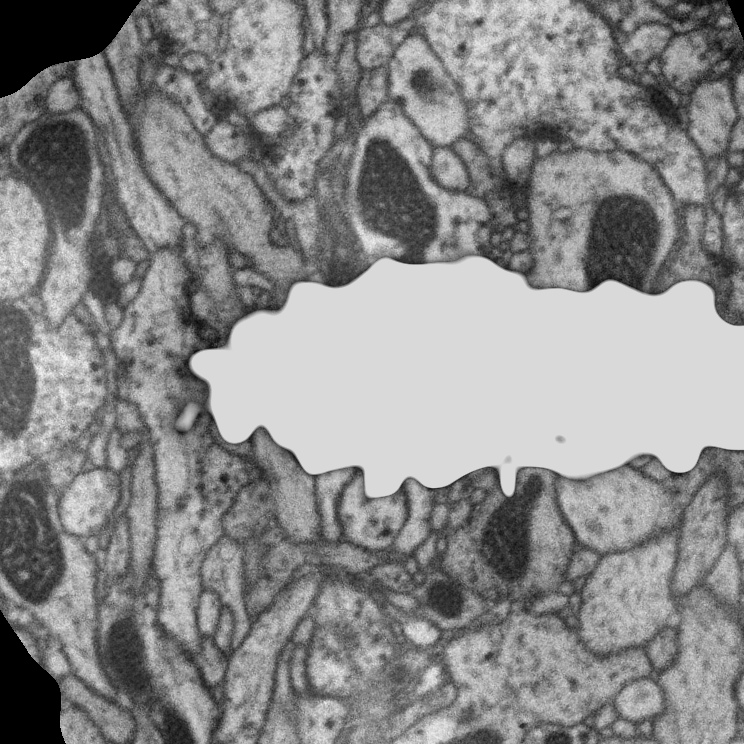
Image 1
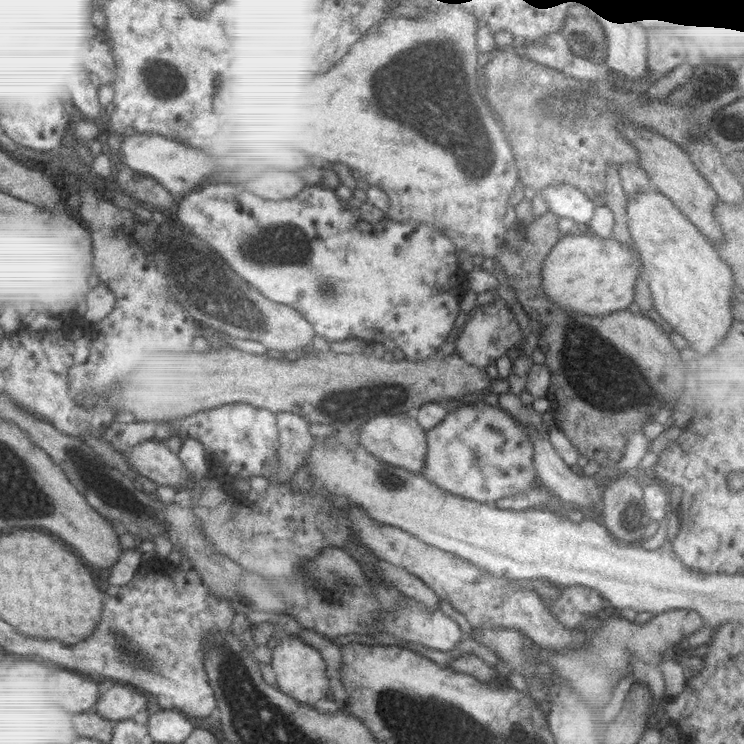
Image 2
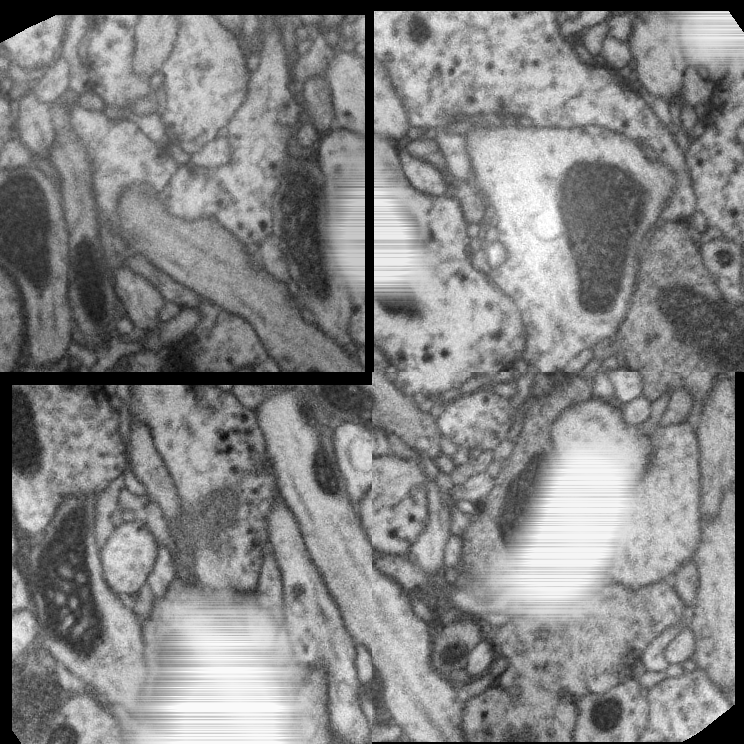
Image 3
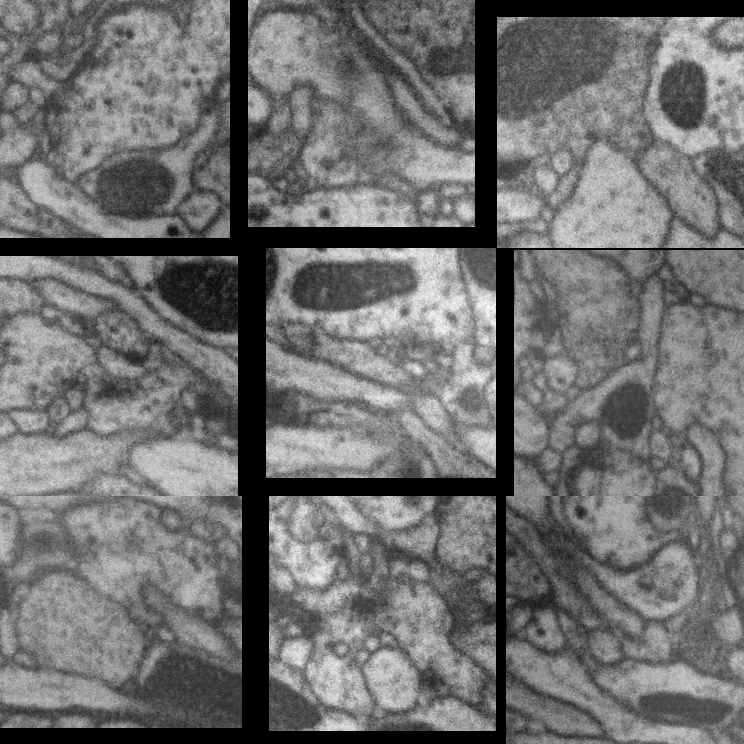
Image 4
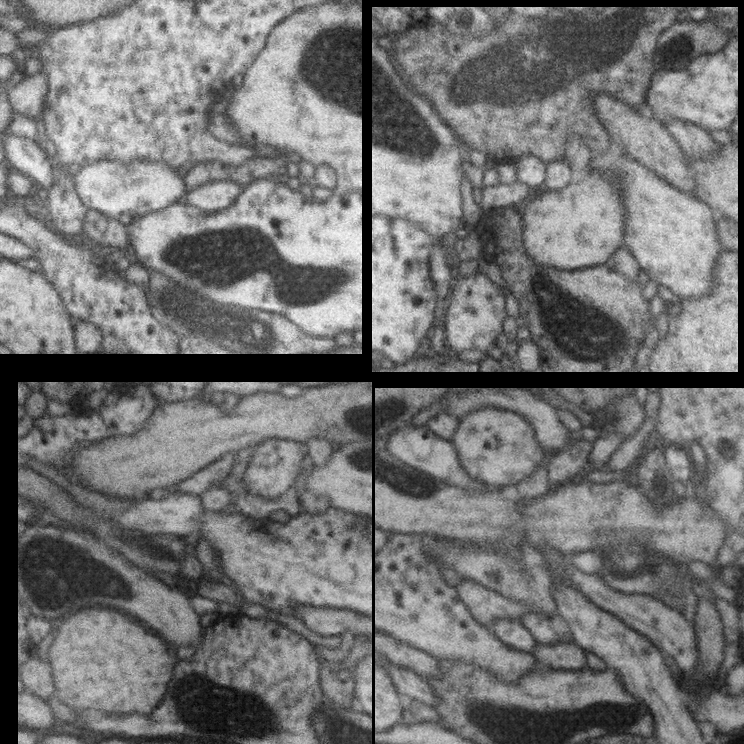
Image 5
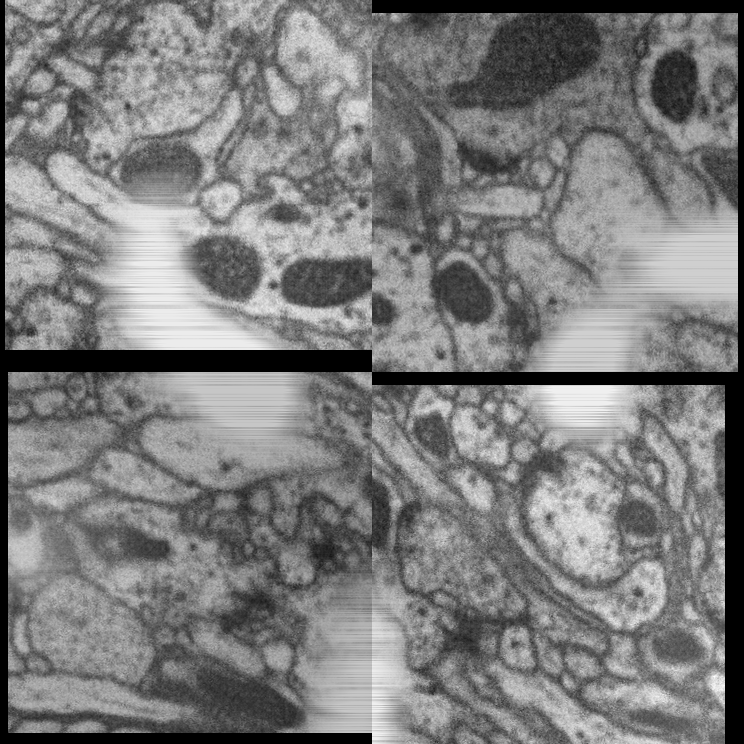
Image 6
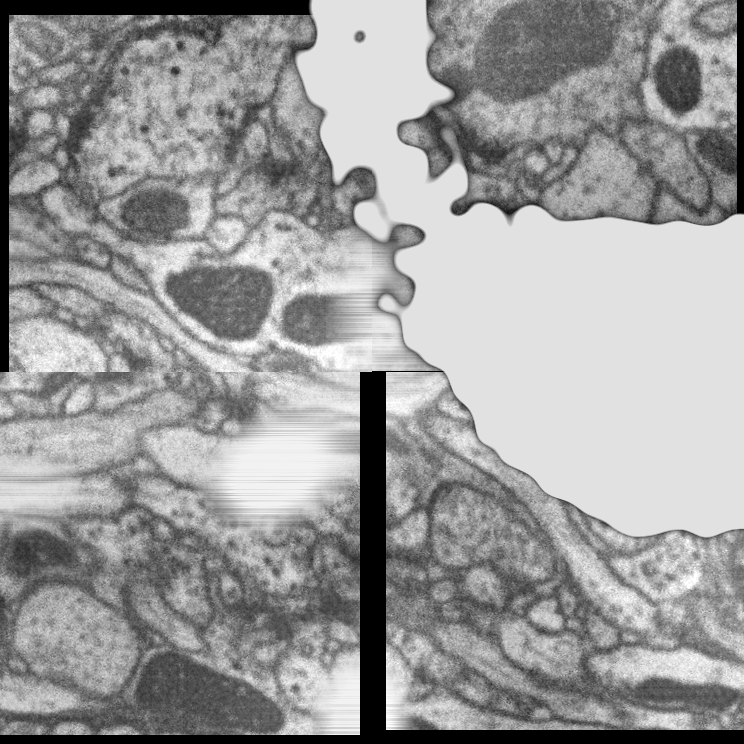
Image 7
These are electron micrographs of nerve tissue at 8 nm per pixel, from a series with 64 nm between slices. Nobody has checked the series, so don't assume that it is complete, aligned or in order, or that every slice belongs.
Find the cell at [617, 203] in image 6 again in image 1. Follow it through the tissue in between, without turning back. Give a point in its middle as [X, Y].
[610, 508]

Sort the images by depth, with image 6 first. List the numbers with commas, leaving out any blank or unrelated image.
6, 4, 7, 1, 5, 3, 2

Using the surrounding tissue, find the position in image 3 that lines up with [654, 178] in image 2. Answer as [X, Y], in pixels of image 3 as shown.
[702, 415]

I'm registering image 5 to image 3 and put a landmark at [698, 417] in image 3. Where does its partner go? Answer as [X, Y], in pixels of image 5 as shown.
[598, 132]

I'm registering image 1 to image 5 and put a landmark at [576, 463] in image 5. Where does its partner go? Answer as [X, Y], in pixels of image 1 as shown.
[390, 587]

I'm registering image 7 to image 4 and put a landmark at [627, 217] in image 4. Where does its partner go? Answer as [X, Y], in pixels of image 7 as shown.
[620, 198]

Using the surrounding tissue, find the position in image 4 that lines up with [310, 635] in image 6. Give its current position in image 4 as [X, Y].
[324, 634]

